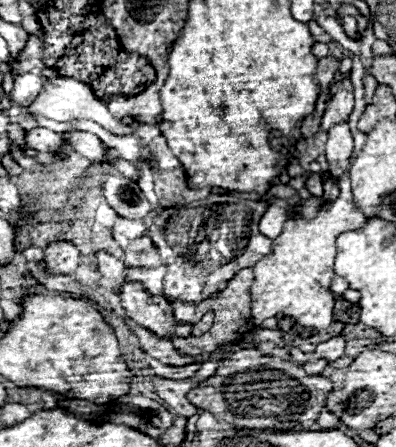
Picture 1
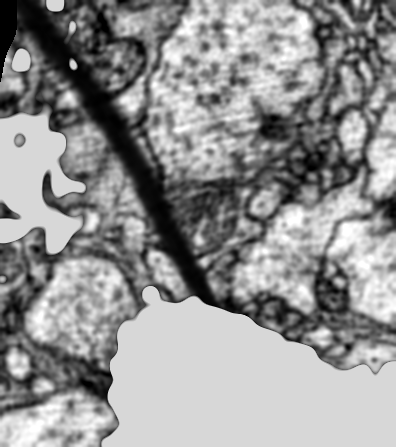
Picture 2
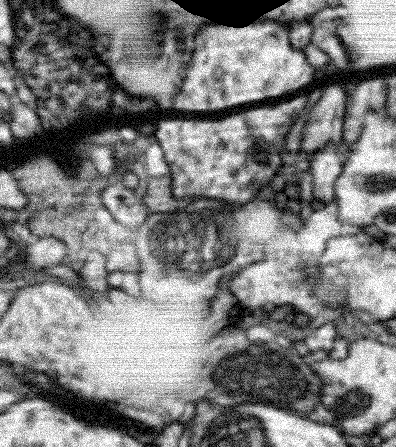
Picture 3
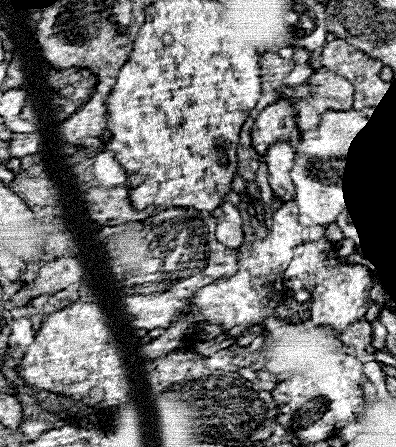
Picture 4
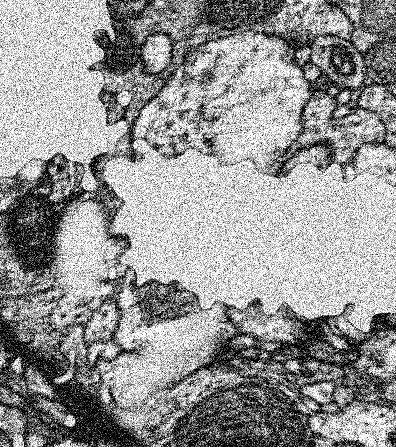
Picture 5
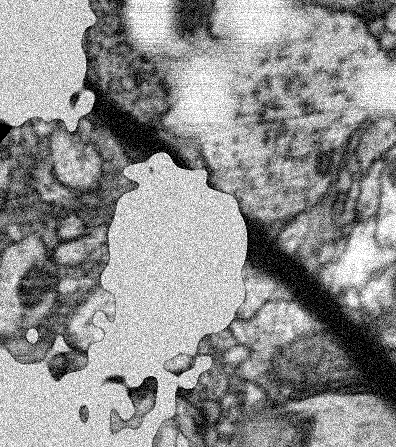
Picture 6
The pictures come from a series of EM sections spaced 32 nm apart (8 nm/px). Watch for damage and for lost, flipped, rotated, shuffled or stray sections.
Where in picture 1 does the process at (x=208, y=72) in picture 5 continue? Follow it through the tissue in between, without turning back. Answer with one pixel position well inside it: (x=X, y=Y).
(x=241, y=79)

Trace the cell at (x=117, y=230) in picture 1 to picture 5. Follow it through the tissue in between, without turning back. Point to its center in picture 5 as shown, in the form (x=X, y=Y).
(x=98, y=294)

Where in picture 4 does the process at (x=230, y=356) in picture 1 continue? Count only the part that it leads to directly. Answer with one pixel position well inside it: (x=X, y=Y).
(x=187, y=405)

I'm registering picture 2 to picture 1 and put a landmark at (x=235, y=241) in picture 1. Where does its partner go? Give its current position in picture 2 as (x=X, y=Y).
(x=216, y=228)

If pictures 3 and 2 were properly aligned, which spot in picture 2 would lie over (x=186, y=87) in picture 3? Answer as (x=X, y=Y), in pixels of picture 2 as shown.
(x=180, y=34)

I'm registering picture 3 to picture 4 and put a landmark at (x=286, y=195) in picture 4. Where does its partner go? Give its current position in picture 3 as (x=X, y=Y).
(x=327, y=201)

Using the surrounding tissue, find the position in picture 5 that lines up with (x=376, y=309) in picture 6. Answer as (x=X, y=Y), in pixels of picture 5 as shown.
(x=358, y=336)

